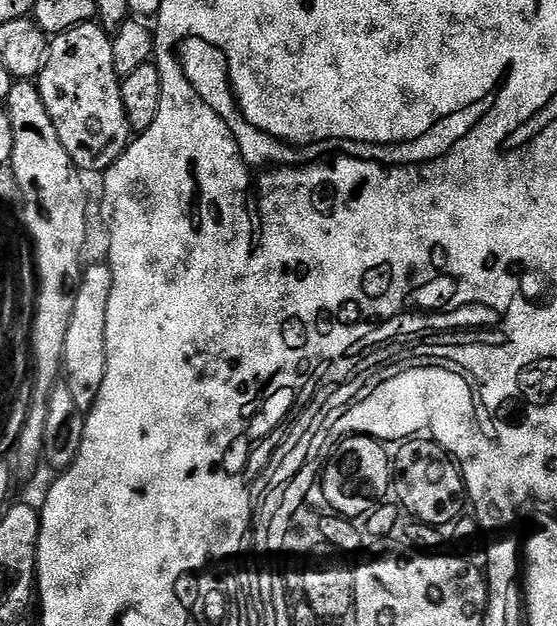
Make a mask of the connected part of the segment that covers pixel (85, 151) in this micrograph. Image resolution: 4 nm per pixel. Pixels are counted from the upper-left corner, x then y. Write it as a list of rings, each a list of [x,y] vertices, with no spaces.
[[[97,21],[80,24],[66,34],[53,35],[46,62],[37,74],[36,85],[44,100],[44,108],[48,108],[48,116],[52,116],[52,124],[56,124],[56,136],[60,136],[60,144],[64,144],[68,156],[72,156],[79,171],[91,170],[92,173],[101,175],[109,170],[132,141],[128,116],[124,112],[122,84],[113,68],[111,35]]]

